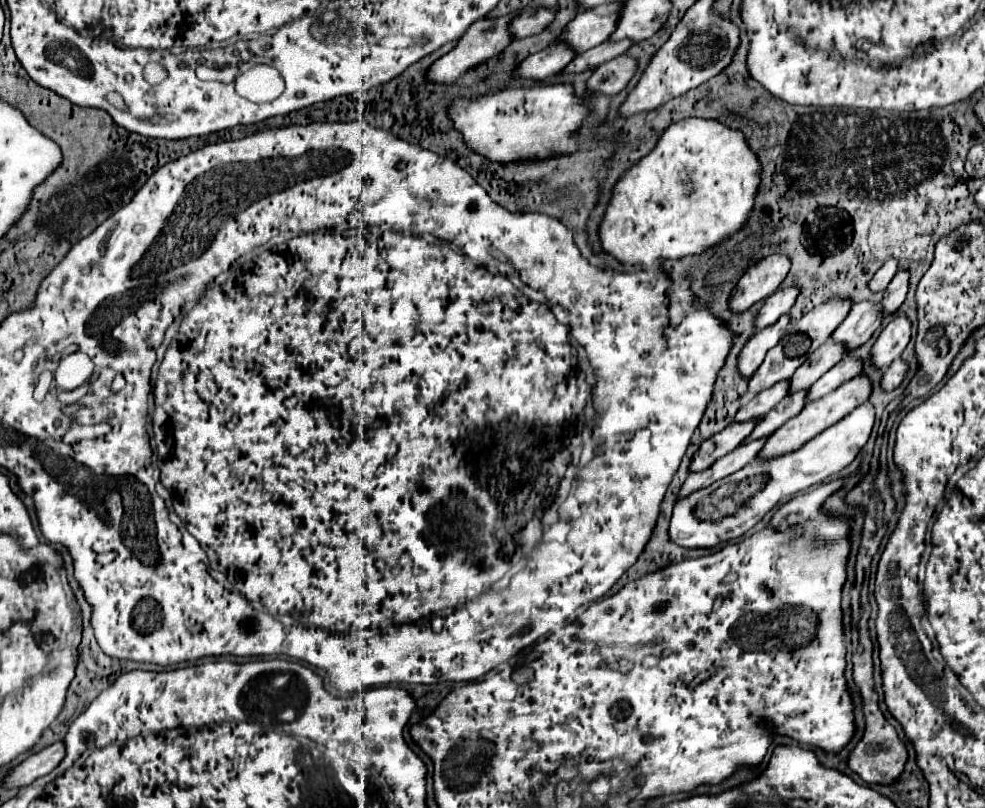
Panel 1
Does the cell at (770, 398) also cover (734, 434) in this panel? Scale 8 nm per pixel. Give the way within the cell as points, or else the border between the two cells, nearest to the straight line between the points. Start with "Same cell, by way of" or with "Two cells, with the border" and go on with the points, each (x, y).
Two cells, with the border (732, 422), (738, 422), (738, 424), (741, 424), (743, 421), (754, 420), (754, 418), (759, 419)

